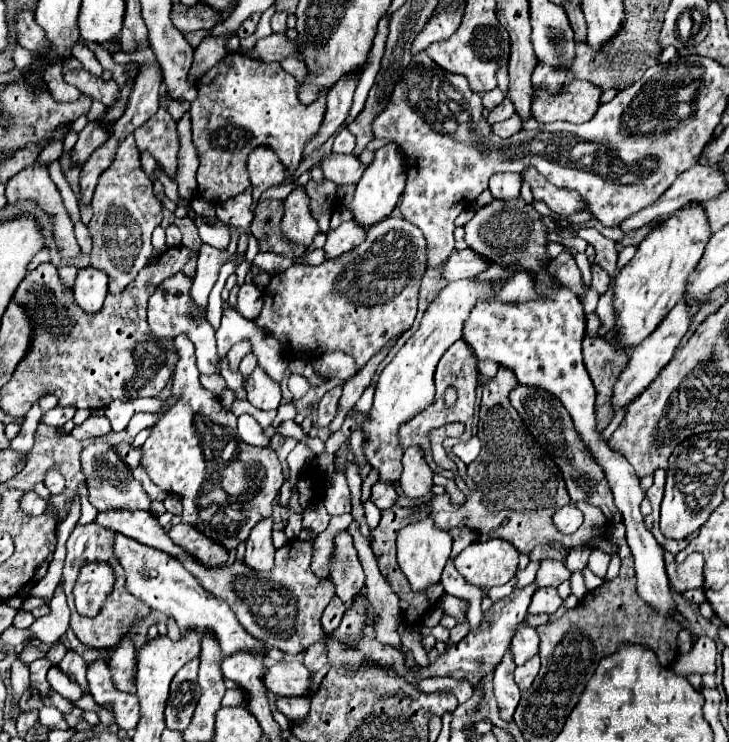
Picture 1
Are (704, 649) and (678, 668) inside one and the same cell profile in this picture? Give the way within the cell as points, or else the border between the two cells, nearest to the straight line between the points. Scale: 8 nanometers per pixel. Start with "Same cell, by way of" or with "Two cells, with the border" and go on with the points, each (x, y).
Same cell, by way of (691, 659)

